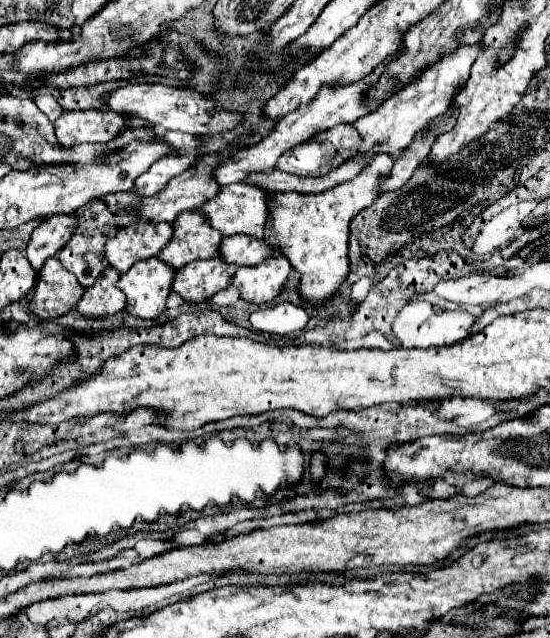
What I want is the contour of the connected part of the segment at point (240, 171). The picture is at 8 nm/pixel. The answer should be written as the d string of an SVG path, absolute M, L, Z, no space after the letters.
M387 58L381 66L377 66L377 70L373 70L367 78L363 78L363 80L359 80L359 82L353 82L353 84L349 84L349 86L339 86L339 88L323 86L323 88L319 90L319 94L315 96L315 100L311 100L311 102L305 104L305 106L299 106L295 112L291 112L291 114L287 114L285 118L281 118L281 120L277 122L277 126L271 130L271 134L265 136L259 144L249 146L249 148L243 148L243 150L239 150L237 154L229 156L229 158L217 168L215 180L217 180L219 184L227 186L227 184L235 184L235 182L245 182L245 178L247 178L249 174L253 174L253 172L269 172L269 170L275 168L279 156L281 156L283 152L287 152L289 148L293 148L293 146L297 146L297 144L301 144L301 142L307 142L307 140L313 138L315 134L319 134L319 132L323 132L323 130L329 130L329 128L333 128L333 126L337 126L337 124L355 122L357 118L365 116L369 110L367 110L367 106L363 104L363 92L365 92L365 88L367 88L369 84L373 84L373 82L379 78L379 74L381 74L383 68L387 66L387 62L389 62L389 58Z

